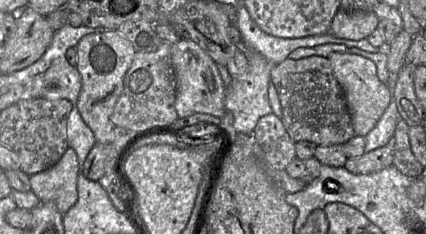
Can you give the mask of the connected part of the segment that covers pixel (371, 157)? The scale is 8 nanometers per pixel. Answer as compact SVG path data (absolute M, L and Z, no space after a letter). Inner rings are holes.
M394 137L383 147L365 152L359 157L348 158L344 168L353 174L371 174L385 169L393 164Z

